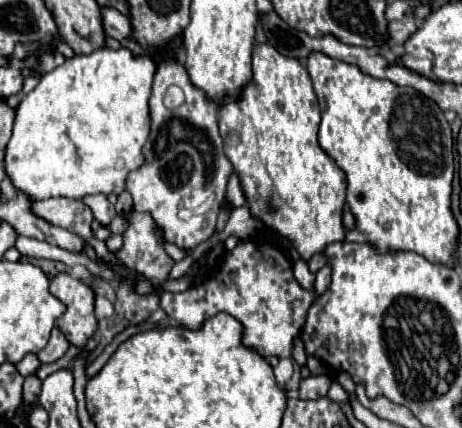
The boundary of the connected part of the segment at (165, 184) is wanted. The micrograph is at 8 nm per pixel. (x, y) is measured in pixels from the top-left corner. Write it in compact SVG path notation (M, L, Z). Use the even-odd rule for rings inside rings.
M163 61L159 63L153 81L149 119L151 131L143 145L145 163L127 175L125 185L133 197L133 209L137 213L151 213L169 243L191 251L215 233L217 215L215 211L209 211L207 221L181 221L177 217L179 209L197 209L209 195L215 195L217 207L221 207L221 203L225 203L227 181L233 173L233 167L223 153L223 139L217 129L217 103L191 83L179 61ZM171 85L181 87L185 93L185 103L177 109L167 109L163 105L163 97Z

